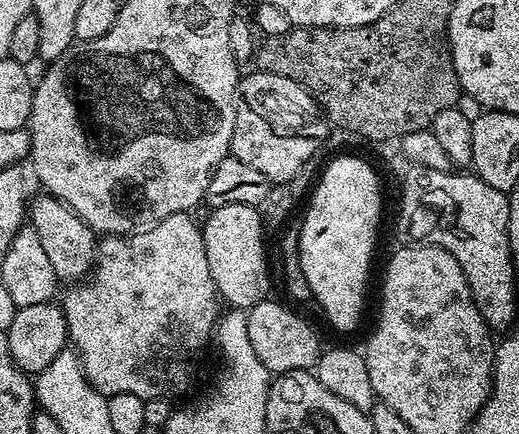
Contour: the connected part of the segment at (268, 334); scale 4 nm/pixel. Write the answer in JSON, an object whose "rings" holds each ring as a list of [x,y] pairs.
{"rings":[[[270,301],[257,302],[246,311],[248,340],[252,343],[256,356],[260,356],[260,364],[264,364],[264,368],[268,368],[274,376],[293,370],[313,371],[317,367],[320,353],[317,332],[296,311]]]}

